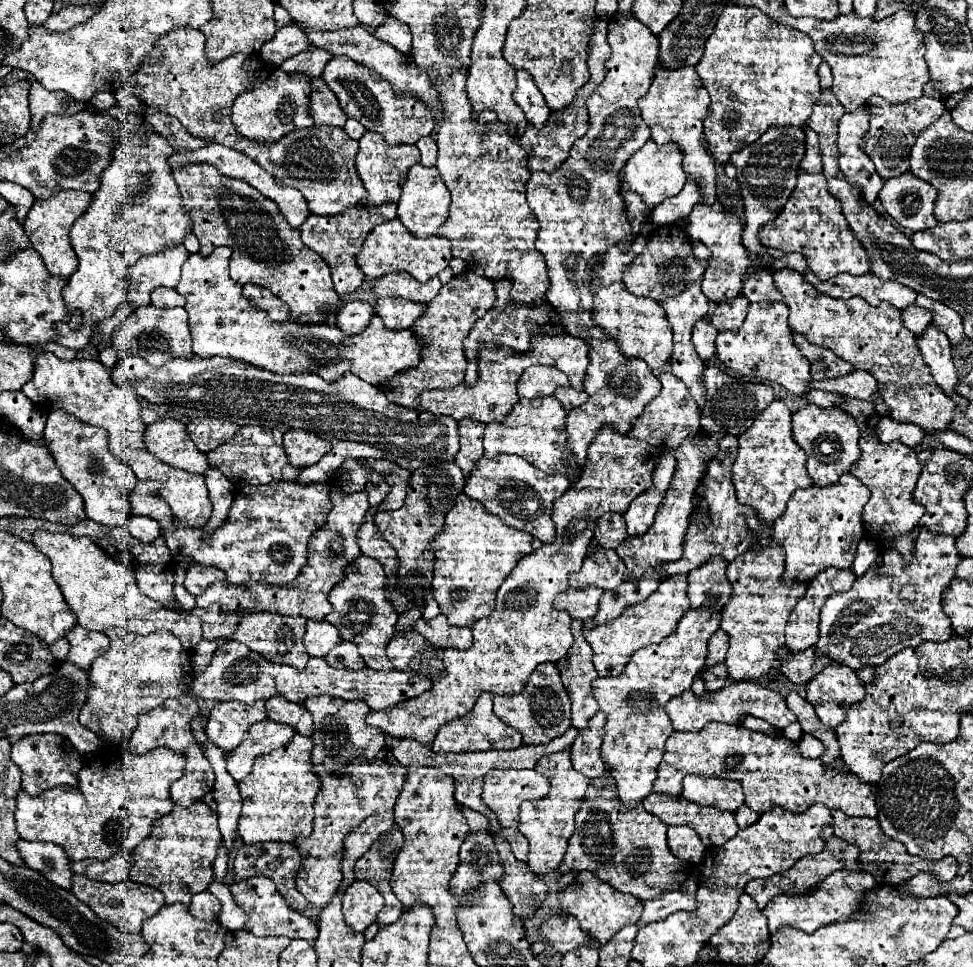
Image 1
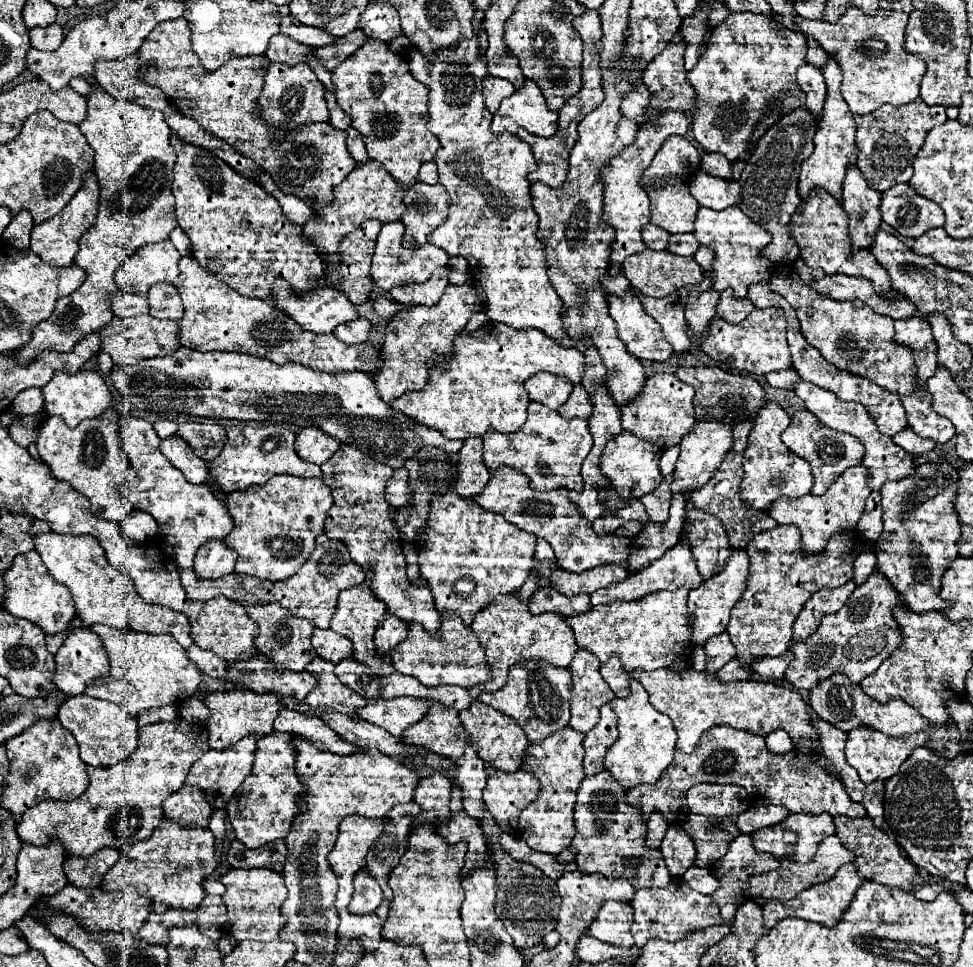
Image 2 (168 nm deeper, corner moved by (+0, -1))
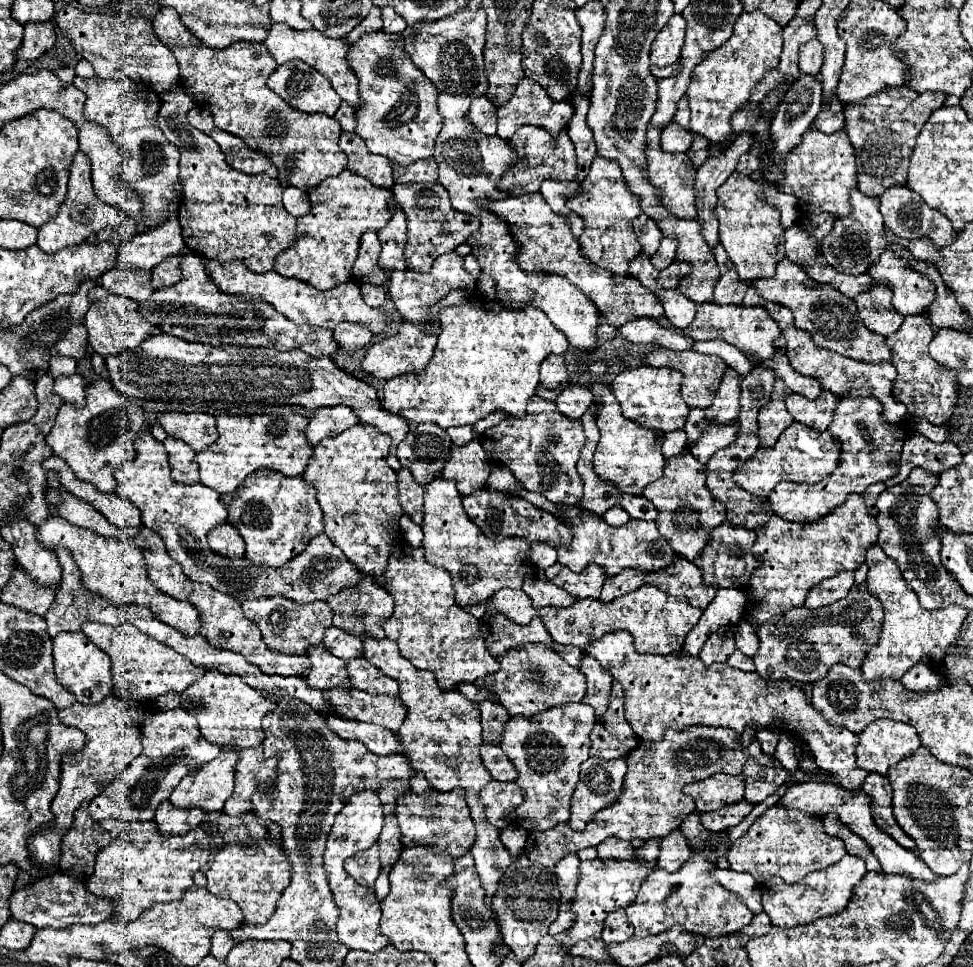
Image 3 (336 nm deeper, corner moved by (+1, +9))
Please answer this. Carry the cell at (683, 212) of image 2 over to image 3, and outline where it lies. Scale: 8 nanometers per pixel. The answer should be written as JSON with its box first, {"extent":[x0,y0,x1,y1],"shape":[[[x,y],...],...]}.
{"extent":[646,126,696,218],"shape":[[[648,126],[648,142],[646,142],[646,160],[648,160],[648,180],[654,188],[662,192],[660,204],[676,218],[696,218],[696,206],[694,206],[694,176],[696,170],[686,154],[666,154],[660,148],[660,132],[654,126]]]}

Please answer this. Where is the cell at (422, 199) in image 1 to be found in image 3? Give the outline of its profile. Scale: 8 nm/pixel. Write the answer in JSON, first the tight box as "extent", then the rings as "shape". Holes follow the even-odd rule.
{"extent":[392,184,480,272],"shape":[[[394,184],[392,194],[402,206],[408,222],[408,240],[404,244],[404,258],[410,270],[428,272],[432,268],[432,262],[444,254],[452,252],[458,244],[466,242],[466,238],[476,232],[480,227],[480,221],[468,214],[456,212],[448,200],[446,188],[440,184]],[[442,222],[448,222],[448,234],[440,234]]]}

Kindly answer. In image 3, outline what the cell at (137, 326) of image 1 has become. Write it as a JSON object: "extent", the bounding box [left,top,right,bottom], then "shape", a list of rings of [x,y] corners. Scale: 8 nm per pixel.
{"extent":[84,286,160,356],"shape":[[[96,286],[90,292],[92,298],[92,306],[84,316],[84,326],[88,330],[88,344],[100,354],[100,356],[110,356],[110,354],[120,354],[126,350],[134,350],[138,348],[146,338],[154,336],[160,328],[146,322],[146,318],[140,314],[140,304],[134,302],[132,298],[120,296],[120,294],[112,294],[106,292],[102,286]]]}

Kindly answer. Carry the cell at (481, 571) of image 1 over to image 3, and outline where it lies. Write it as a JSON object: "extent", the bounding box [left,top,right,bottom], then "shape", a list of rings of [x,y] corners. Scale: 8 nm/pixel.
{"extent":[420,478,534,608],"shape":[[[434,478],[426,486],[424,518],[420,528],[424,532],[424,558],[430,564],[448,570],[456,592],[456,604],[462,608],[484,602],[500,588],[520,590],[524,576],[534,570],[530,560],[530,542],[526,538],[506,536],[500,546],[494,544],[464,512],[462,494],[454,480]]]}

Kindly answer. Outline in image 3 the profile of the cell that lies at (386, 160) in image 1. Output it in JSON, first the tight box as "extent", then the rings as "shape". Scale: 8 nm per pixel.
{"extent":[274,170,392,290],"shape":[[[344,170],[334,178],[322,180],[310,194],[310,212],[298,218],[298,226],[296,226],[296,244],[292,248],[288,248],[288,252],[282,252],[280,256],[276,256],[276,264],[274,270],[280,272],[282,276],[292,276],[298,280],[304,280],[308,284],[312,284],[314,288],[320,290],[328,290],[334,288],[336,284],[348,282],[352,276],[352,264],[356,260],[356,252],[358,252],[358,242],[362,232],[366,230],[374,230],[378,232],[380,228],[384,228],[384,224],[388,224],[388,220],[392,218],[392,208],[388,206],[392,202],[392,192],[388,188],[380,188],[376,184],[372,184],[366,176],[360,176],[352,170]]]}

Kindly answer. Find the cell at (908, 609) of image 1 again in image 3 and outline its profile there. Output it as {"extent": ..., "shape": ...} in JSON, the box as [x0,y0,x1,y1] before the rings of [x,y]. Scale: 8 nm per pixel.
{"extent":[754,582,884,682],"shape":[[[866,582],[854,584],[848,596],[836,604],[808,612],[804,606],[786,612],[780,620],[768,620],[756,630],[760,638],[760,650],[754,656],[756,672],[766,680],[796,680],[816,682],[826,672],[842,662],[850,668],[860,668],[866,654],[878,644],[884,622],[884,610],[880,600],[868,592]]]}

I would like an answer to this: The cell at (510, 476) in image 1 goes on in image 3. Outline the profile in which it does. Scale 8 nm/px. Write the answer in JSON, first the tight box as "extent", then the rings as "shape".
{"extent":[556,504,674,576],"shape":[[[556,504],[558,512],[562,512],[562,524],[570,528],[572,542],[566,546],[558,546],[558,562],[568,566],[572,572],[582,572],[586,564],[596,562],[606,568],[606,576],[618,574],[622,568],[640,568],[646,572],[654,572],[672,564],[674,550],[670,548],[668,540],[660,536],[654,522],[648,520],[630,520],[628,524],[614,528],[604,524],[604,520],[580,506]]]}

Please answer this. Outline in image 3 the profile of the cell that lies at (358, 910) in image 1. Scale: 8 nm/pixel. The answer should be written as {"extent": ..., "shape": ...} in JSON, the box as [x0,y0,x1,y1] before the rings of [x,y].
{"extent":[344,844,380,888],"shape":[[[376,844],[372,848],[352,856],[344,868],[358,884],[364,884],[366,888],[372,888],[376,878],[378,878],[378,874],[380,874],[380,862],[378,862]]]}

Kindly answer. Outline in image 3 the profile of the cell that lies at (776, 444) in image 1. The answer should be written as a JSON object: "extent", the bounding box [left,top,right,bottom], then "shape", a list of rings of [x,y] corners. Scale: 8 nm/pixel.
{"extent":[758,400,794,450],"shape":[[[768,400],[758,412],[758,442],[760,450],[770,448],[778,442],[778,436],[794,422],[782,400]]]}

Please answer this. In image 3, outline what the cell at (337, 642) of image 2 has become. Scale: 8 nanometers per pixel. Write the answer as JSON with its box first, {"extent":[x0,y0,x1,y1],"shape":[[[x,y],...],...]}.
{"extent":[322,626,362,660],"shape":[[[328,626],[324,630],[322,644],[328,648],[328,652],[332,652],[334,656],[338,656],[342,660],[362,656],[362,640],[342,628],[336,628],[336,626]]]}

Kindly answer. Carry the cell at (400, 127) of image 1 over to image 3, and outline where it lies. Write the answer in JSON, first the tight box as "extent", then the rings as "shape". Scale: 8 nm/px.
{"extent":[346,32,442,166],"shape":[[[368,32],[350,46],[346,62],[358,78],[358,94],[364,104],[356,108],[356,134],[362,136],[368,150],[388,156],[400,166],[430,158],[442,124],[436,108],[436,86],[408,60],[402,34]]]}

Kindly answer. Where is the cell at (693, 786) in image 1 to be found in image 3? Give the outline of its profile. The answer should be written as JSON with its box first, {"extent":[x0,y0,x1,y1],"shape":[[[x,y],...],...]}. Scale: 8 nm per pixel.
{"extent":[684,774,744,812],"shape":[[[714,774],[706,780],[684,786],[684,792],[694,798],[698,812],[720,810],[728,804],[744,800],[744,776]]]}

